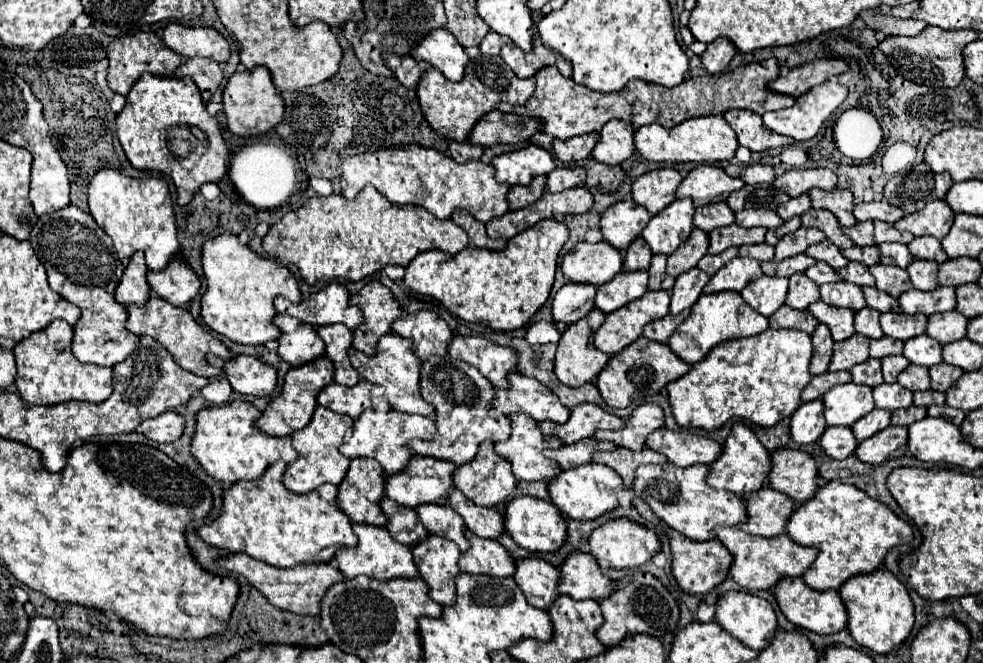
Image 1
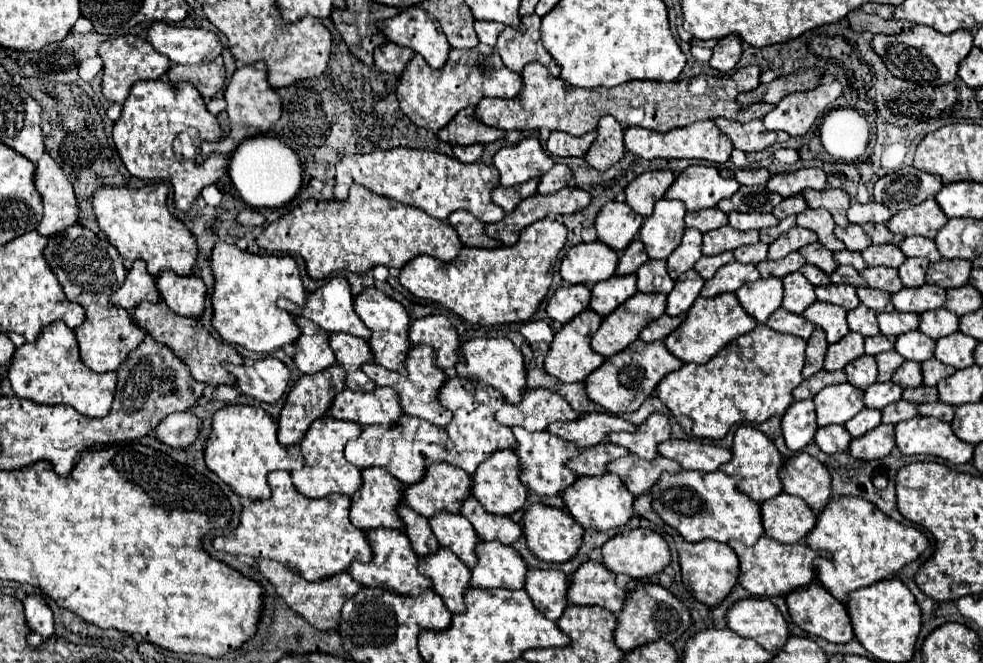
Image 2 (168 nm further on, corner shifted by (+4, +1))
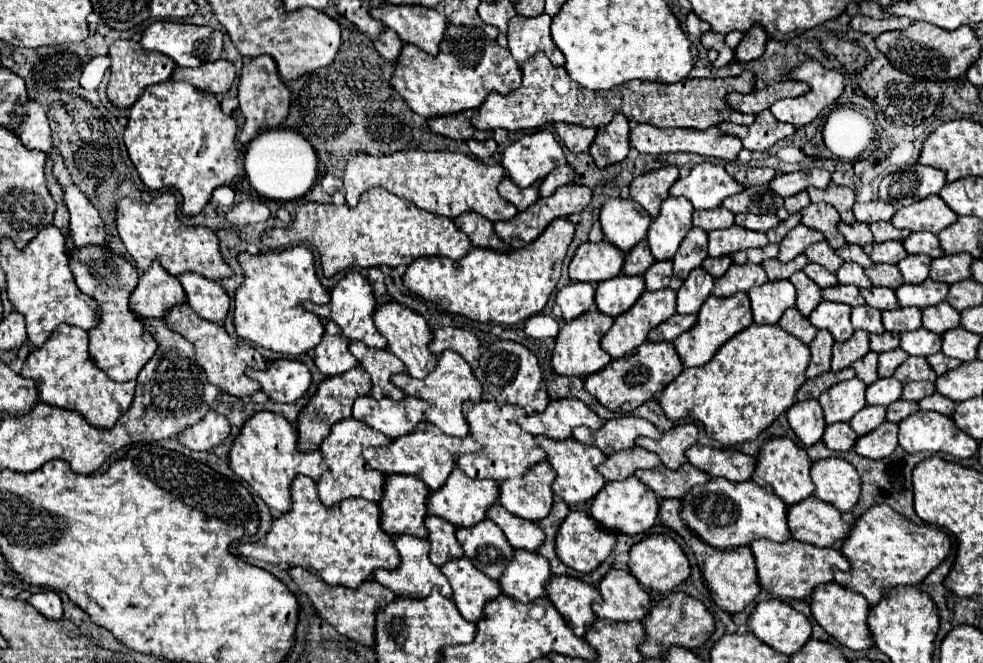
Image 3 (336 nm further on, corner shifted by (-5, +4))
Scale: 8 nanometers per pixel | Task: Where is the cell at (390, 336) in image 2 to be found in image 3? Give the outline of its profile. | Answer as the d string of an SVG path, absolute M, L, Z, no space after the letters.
M387 302L375 310L375 326L387 338L389 352L393 352L407 368L407 374L413 378L425 378L437 366L437 358L429 352L431 344L431 330L425 318L397 302Z

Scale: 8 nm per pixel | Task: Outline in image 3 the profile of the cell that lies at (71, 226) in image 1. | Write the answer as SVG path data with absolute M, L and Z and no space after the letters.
M89 246L89 256L83 256L83 250L69 254L69 264L75 274L79 290L95 298L101 306L99 326L89 330L89 354L93 362L115 382L135 380L139 370L151 360L157 352L157 342L151 334L145 332L141 320L129 310L129 296L137 286L139 272L125 258L113 254L109 248Z

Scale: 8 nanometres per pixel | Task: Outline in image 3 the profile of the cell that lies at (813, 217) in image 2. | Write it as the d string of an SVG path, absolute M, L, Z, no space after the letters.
M809 204L803 212L801 212L801 224L819 230L825 234L825 240L829 246L833 246L833 250L841 248L845 244L845 238L839 234L837 224L839 224L839 214L833 206L829 204Z

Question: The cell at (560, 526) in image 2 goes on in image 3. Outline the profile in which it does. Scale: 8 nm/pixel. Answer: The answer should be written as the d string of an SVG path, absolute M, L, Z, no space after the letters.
M571 512L559 532L557 532L557 542L555 542L555 552L561 558L563 564L567 564L569 568L573 568L579 574L591 574L599 564L603 564L609 554L613 552L617 544L617 536L611 534L609 530L603 530L603 526L599 526L599 522L595 522L587 512Z

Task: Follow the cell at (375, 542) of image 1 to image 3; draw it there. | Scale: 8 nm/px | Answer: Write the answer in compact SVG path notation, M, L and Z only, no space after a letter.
M395 536L395 546L399 550L399 556L401 556L401 566L399 570L377 570L373 574L373 578L383 584L385 588L393 590L397 596L403 596L403 598L425 598L431 594L431 590L435 586L439 586L441 594L451 598L453 596L453 590L451 590L451 584L449 580L445 578L445 574L429 560L429 542L427 540L419 540L415 536Z

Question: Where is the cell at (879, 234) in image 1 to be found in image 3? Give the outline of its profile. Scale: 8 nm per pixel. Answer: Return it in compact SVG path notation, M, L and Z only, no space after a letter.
M875 222L871 224L871 232L875 242L887 242L887 240L903 240L903 232L897 230L891 222Z

